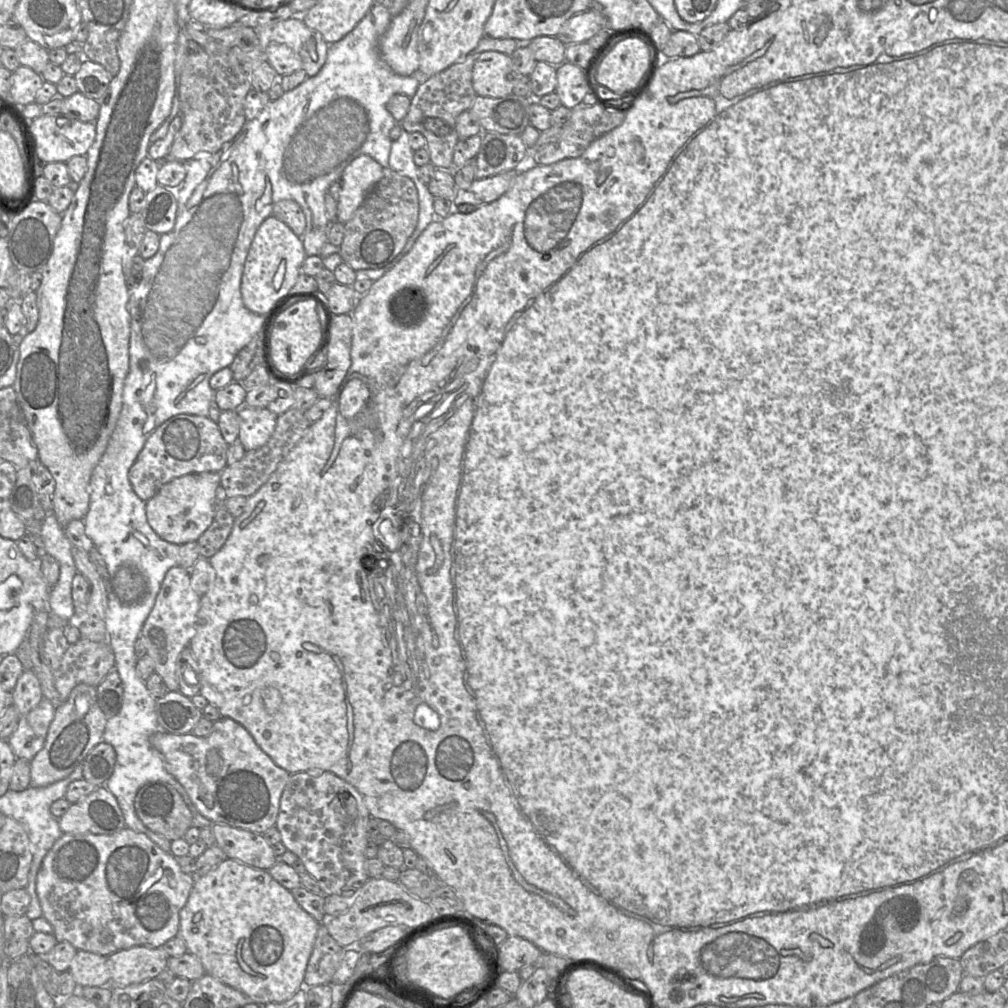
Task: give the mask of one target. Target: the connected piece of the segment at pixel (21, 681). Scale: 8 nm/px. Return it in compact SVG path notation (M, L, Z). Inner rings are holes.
M24 669L9 696L21 716L35 708L43 699L43 694L38 678L32 669Z

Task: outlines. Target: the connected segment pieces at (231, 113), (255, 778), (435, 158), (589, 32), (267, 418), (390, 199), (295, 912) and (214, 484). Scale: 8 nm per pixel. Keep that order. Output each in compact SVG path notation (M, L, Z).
M204 49L189 53L178 85L182 126L164 161L185 162L217 152L233 140L247 121L244 102L251 89L251 74L228 56L209 54Z
M221 717L213 723L212 732L206 737L158 731L150 737L150 744L162 755L166 771L183 787L190 806L204 818L214 824L226 824L258 834L276 826L281 797L291 773L279 767L238 722Z
M469 53L421 83L411 99L407 115L399 122L406 132L419 132L425 137L430 163L437 169L454 170L453 152L459 141L456 120L460 113L470 109L477 96L472 85L472 70L476 56Z
M588 9L568 19L556 37L565 45L578 44L604 29L609 29L607 19L599 11Z
M242 406L237 411L239 417L238 441L245 451L258 449L265 445L272 436L277 416L265 408Z
M387 167L383 177L372 189L364 202L355 211L353 217L344 224L345 233L339 254L344 263L354 271L363 269L381 269L387 266L402 251L418 223L419 199L414 182Z
M226 858L219 865L209 871L207 874L195 878L195 883L189 894L188 900L179 913L179 933L187 945L189 953L196 955L206 971L206 974L213 976L224 984L231 986L251 1000L251 1003L265 1005L267 1003L281 1003L289 1000L294 994L304 987L304 976L309 958L311 956L316 935L321 923L316 921L296 902L290 890L280 885L266 870L254 868L240 861Z
M218 472L192 473L173 479L146 501L148 524L161 539L167 542L183 545L197 541L213 521L216 490L219 485Z

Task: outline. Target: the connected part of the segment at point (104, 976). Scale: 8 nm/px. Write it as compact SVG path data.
M78 950L68 971L79 988L110 985L111 973L108 956Z

